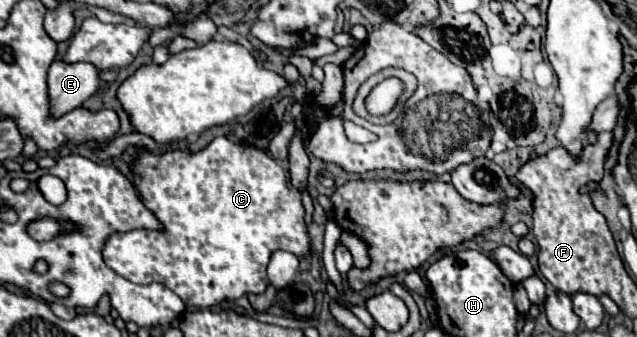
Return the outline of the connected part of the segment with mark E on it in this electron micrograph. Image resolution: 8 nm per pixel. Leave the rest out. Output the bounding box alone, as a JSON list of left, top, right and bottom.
[49,60,105,116]

